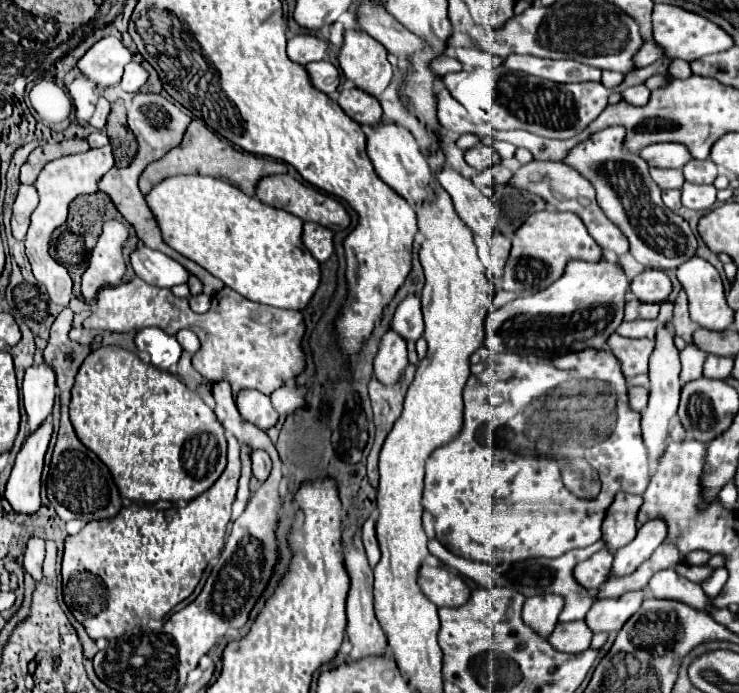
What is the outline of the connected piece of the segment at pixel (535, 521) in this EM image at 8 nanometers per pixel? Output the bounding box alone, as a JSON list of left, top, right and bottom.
[423,348,651,564]

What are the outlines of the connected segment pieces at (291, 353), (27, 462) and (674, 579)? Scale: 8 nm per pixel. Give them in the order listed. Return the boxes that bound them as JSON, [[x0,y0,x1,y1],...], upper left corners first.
[[193,288,305,397],[5,420,53,514],[649,570,709,608]]

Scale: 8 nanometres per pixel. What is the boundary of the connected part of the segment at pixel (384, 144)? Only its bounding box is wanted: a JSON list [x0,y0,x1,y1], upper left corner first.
[365,122,433,204]

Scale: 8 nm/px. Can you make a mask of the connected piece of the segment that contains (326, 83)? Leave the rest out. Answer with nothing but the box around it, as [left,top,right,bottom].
[305,60,339,94]

